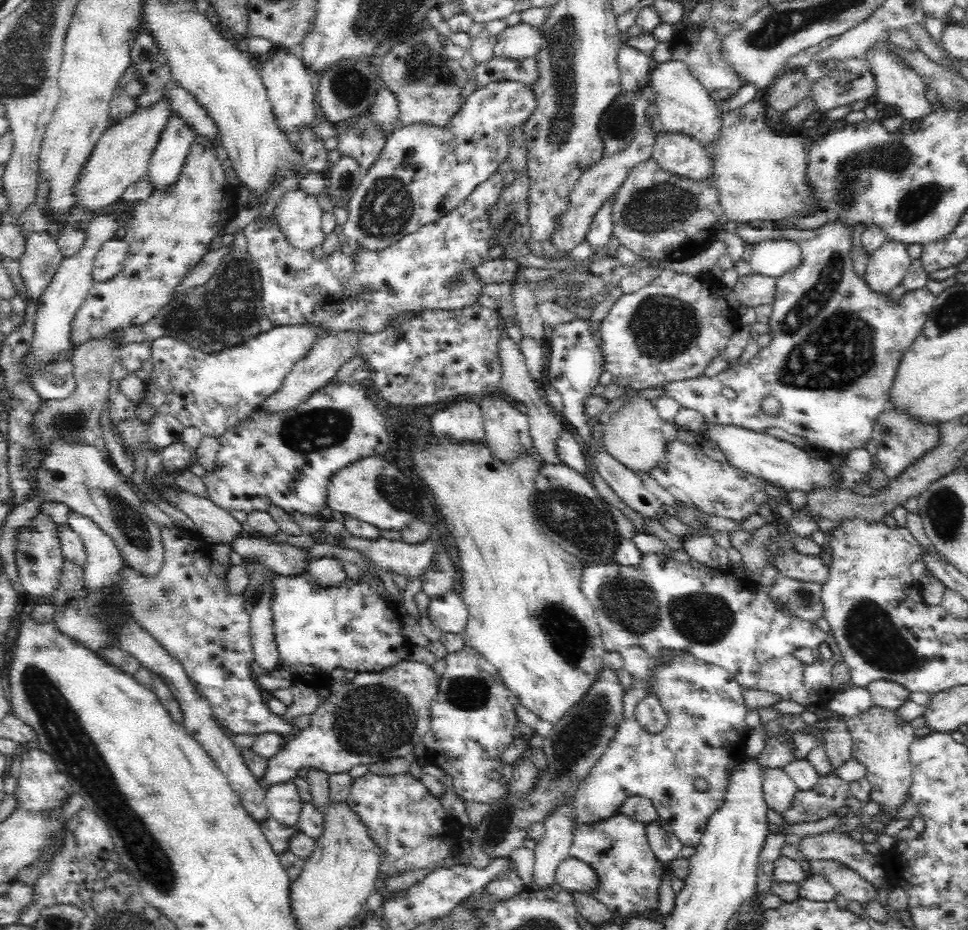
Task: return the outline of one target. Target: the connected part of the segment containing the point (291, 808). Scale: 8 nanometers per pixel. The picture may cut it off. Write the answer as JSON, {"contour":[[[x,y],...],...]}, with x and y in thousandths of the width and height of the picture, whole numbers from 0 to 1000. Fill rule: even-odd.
{"contour":[[[301,839],[276,845],[274,868],[278,877],[289,886],[305,888],[308,884],[310,865],[311,856]]]}

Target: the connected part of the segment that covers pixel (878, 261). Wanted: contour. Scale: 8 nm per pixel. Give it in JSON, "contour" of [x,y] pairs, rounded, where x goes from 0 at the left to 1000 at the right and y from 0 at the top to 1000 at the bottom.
{"contour":[[[915,259],[897,276],[890,300],[895,311],[903,318],[915,319],[924,310],[932,306],[942,280],[936,267],[936,263]]]}

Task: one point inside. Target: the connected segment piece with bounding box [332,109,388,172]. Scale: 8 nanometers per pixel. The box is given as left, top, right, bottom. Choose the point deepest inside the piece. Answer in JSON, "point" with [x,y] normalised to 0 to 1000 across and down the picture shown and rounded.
{"point":[374,148]}

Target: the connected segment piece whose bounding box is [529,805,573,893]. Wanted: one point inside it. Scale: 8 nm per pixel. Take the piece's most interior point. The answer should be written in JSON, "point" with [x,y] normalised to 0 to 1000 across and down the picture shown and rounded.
{"point":[572,911]}

